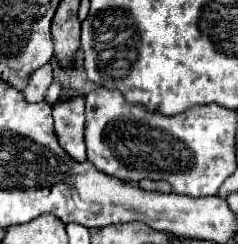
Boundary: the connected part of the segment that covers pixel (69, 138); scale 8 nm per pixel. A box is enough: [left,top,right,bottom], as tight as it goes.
[52,97,86,163]

